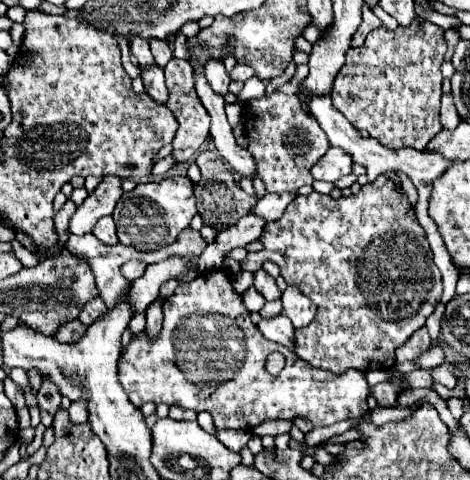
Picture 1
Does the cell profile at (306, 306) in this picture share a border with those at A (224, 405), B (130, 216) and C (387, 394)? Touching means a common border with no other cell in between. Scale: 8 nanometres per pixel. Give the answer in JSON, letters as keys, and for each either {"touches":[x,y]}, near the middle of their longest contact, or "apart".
{"A":"apart","B":"apart","C":"apart"}

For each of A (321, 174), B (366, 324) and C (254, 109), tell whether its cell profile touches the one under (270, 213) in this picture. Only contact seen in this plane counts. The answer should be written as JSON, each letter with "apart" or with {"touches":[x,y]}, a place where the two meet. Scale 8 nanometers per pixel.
{"A":"apart","B":{"touches":[283,211]},"C":{"touches":[281,192]}}

